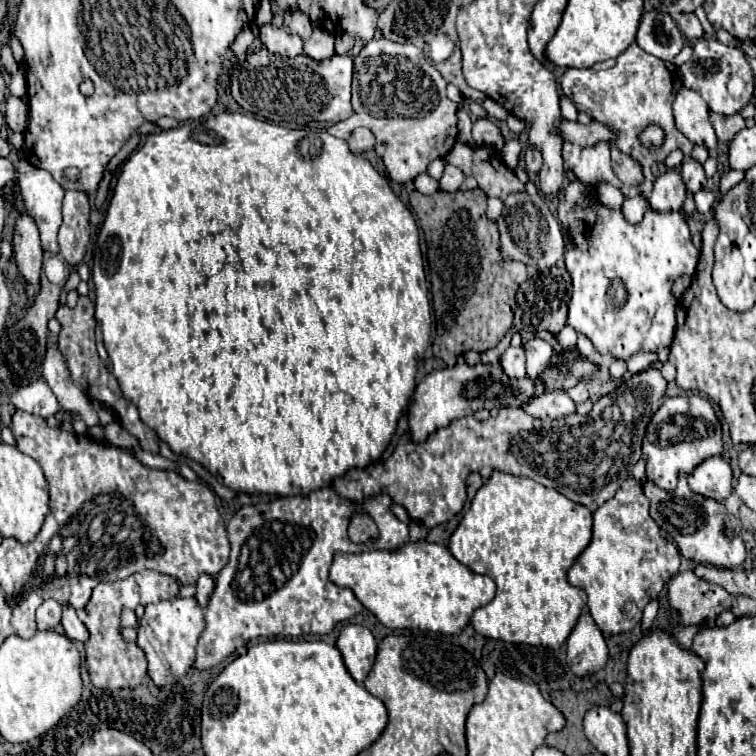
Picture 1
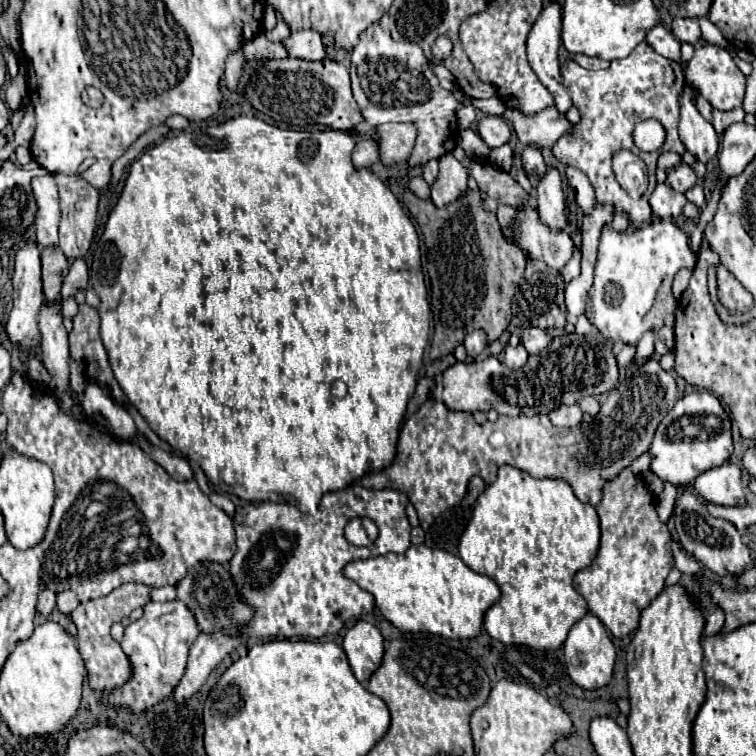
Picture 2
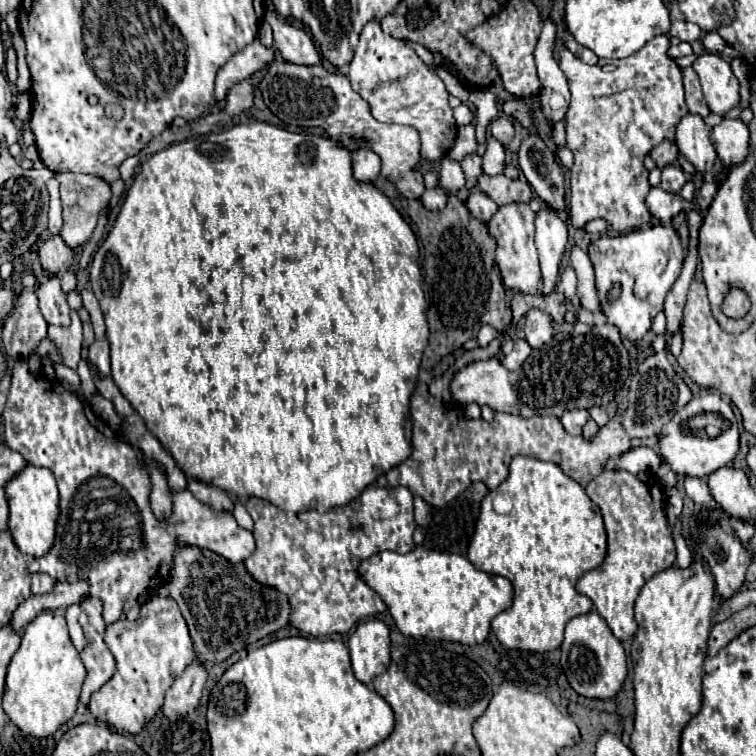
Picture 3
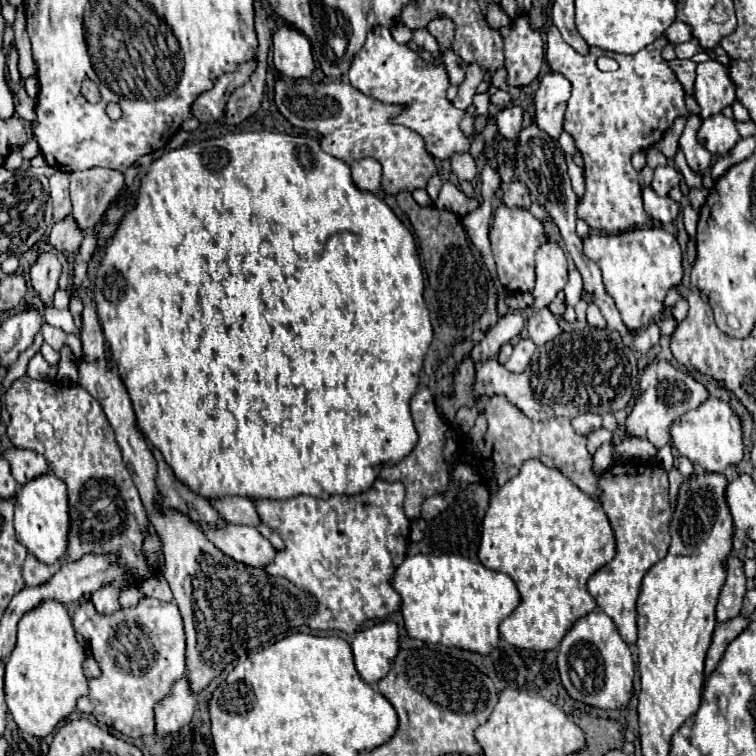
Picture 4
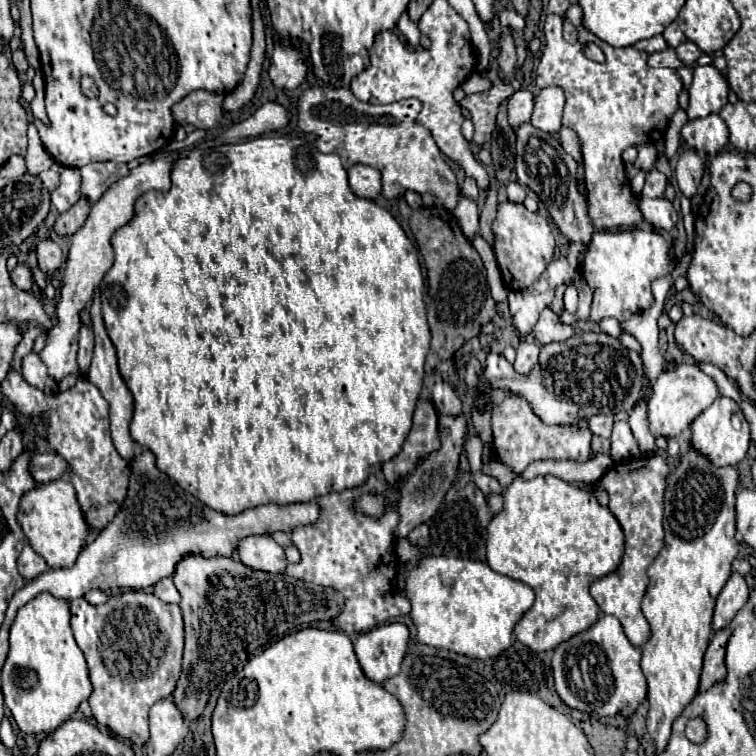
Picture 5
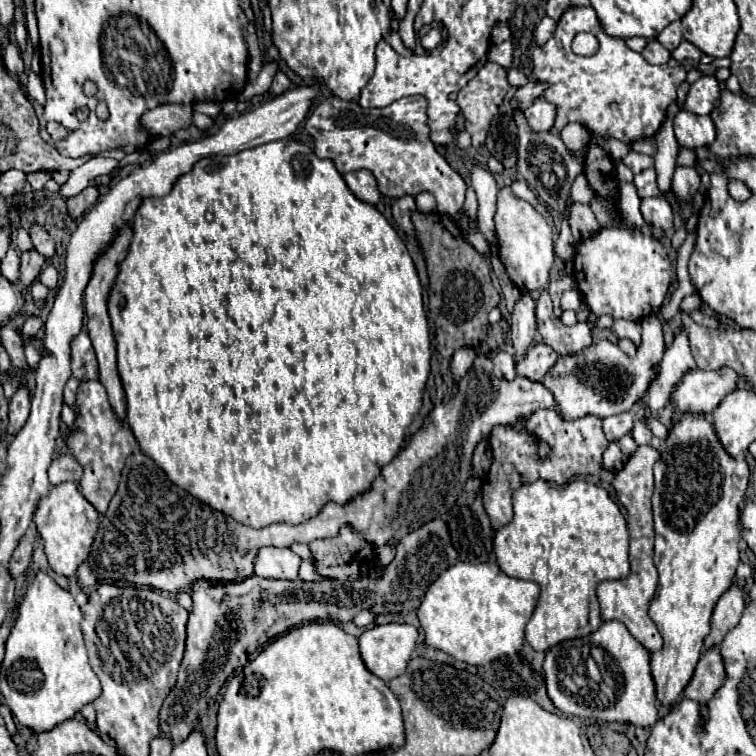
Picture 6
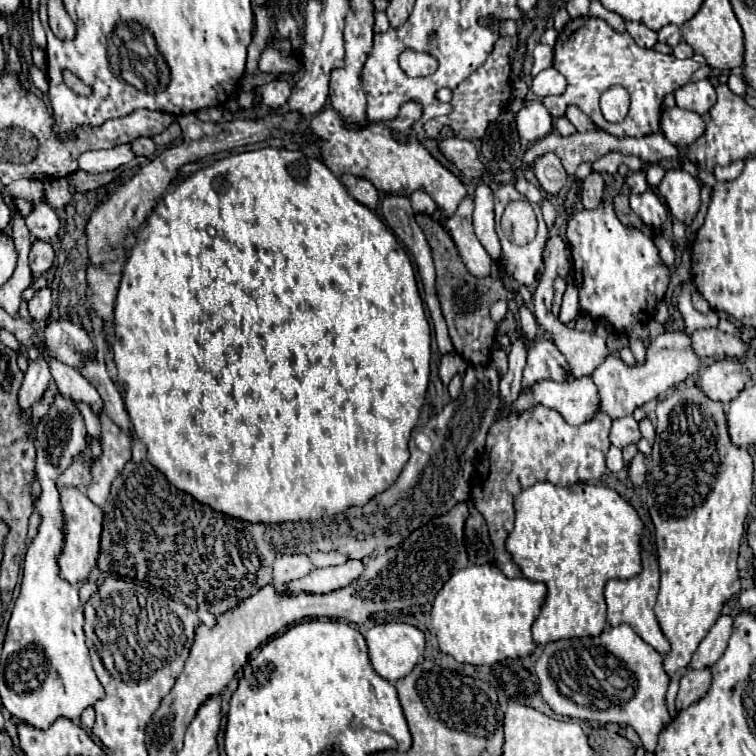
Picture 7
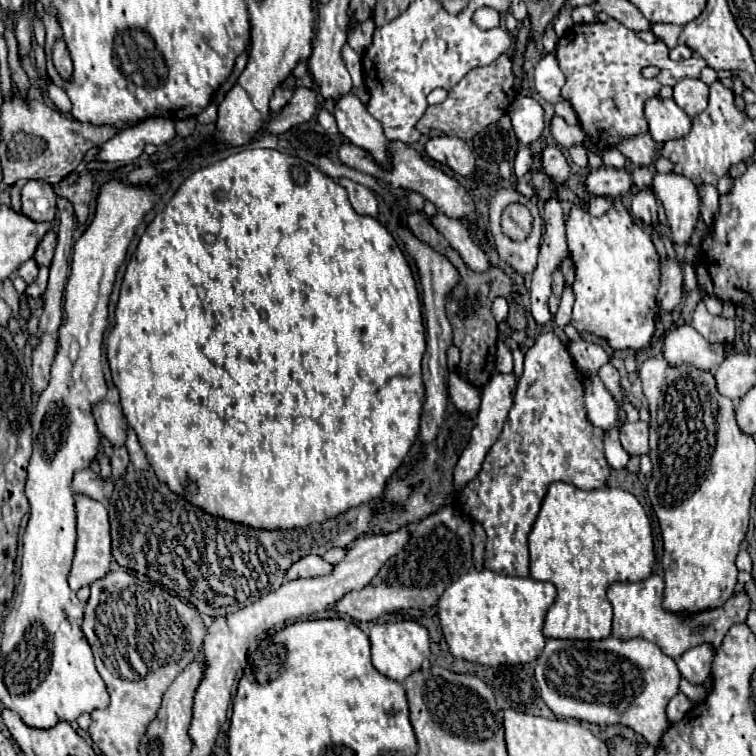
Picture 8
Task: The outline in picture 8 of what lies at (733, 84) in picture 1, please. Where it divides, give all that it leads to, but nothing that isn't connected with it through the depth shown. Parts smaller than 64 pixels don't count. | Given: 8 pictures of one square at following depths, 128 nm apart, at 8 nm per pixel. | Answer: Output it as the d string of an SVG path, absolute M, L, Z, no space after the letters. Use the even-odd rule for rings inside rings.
M684 78L674 86L674 102L688 116L696 116L708 106L708 86L698 78Z

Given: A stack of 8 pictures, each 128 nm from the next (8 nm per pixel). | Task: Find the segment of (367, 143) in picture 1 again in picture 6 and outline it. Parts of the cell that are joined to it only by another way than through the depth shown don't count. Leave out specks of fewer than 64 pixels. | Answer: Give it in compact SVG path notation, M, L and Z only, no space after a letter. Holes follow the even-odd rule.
M356 170L356 172L348 172L344 174L344 180L348 184L348 188L354 192L356 198L368 202L368 204L376 204L380 198L378 192L378 184L372 172L368 170Z

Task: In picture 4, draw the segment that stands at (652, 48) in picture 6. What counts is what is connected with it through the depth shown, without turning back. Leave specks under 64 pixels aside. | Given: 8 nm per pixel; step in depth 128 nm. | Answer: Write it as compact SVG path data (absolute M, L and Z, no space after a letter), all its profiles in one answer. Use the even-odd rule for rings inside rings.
M672 60L668 62L672 64L672 70L676 72L676 78L680 80L680 84L684 86L688 96L694 96L694 80L696 80L696 64L692 60Z

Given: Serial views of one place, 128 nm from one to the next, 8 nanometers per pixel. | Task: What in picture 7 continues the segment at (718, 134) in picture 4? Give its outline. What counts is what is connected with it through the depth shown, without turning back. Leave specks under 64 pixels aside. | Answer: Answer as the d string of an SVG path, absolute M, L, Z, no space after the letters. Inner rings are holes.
M682 108L662 110L660 126L660 132L668 140L672 140L672 144L676 144L680 150L686 150L706 132L706 122L702 120L702 116Z

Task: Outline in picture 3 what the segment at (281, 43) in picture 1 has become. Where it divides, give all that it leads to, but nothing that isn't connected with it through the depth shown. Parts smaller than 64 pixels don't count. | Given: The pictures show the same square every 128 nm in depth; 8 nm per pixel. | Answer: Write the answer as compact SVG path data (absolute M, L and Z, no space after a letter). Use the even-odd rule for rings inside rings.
M254 40L252 44L248 44L244 50L232 56L232 60L224 64L224 68L220 68L216 76L216 100L226 98L230 86L234 86L240 80L246 80L248 76L252 76L272 60L274 60L272 48L266 48L260 40Z

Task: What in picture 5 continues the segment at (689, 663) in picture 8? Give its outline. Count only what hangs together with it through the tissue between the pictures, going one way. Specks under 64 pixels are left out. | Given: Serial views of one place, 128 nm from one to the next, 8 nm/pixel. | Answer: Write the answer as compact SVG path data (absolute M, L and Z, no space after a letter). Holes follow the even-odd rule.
M732 572L732 576L728 578L726 586L722 588L718 600L716 600L716 608L714 608L714 630L726 628L730 624L730 620L738 614L738 610L746 604L748 600L748 586L744 576L740 576L738 572Z

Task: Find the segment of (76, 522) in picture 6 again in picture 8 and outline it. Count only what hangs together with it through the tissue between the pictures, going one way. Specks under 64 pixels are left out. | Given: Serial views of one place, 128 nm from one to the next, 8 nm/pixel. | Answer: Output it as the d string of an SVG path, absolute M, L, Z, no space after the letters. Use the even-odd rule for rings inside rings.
M76 494L74 506L76 506L76 520L78 520L78 540L76 540L76 552L68 574L68 582L72 590L78 590L102 578L108 572L112 556L110 556L110 524L108 524L108 512L104 504L92 500L90 496Z

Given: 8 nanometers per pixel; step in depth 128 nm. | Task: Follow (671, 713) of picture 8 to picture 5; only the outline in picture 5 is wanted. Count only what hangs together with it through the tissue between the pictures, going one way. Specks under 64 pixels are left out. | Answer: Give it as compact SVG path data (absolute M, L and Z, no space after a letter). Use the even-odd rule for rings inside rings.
M722 628L722 630L714 632L714 636L712 636L712 642L704 656L704 668L702 668L702 680L700 680L702 692L726 676L724 654L726 654L726 644L728 644L730 634L732 634L730 628Z

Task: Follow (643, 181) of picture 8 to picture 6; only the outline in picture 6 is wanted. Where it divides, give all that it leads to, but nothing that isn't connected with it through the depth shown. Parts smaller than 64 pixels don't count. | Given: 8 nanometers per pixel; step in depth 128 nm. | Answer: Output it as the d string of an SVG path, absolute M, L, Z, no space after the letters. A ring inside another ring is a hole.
M674 102L668 108L668 116L660 128L660 132L654 136L658 142L658 152L656 152L656 174L658 174L658 188L662 194L670 192L670 184L672 184L672 174L676 170L676 158L678 158L678 142L672 130L672 120L678 112L678 104Z

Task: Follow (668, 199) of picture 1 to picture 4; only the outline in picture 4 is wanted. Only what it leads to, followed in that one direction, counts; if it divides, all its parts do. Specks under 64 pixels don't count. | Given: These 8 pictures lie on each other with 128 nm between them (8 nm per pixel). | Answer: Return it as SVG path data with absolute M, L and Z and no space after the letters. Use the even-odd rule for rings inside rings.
M644 188L644 208L652 220L658 220L664 226L673 222L680 211L679 203L670 200L670 196L658 196L652 188Z

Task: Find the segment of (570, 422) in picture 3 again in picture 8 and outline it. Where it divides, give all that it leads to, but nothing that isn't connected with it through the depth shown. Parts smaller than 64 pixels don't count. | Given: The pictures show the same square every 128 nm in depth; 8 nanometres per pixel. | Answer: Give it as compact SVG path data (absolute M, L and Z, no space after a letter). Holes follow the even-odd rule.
M622 422L620 426L620 444L628 454L646 454L648 452L648 424L636 422Z

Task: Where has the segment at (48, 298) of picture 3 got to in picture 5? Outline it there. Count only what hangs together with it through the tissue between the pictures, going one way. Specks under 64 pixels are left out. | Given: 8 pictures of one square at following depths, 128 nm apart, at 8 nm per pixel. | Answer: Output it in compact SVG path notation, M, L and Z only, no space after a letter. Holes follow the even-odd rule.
M42 240L36 248L38 256L38 268L44 272L44 276L52 276L64 262L62 250L52 240Z

